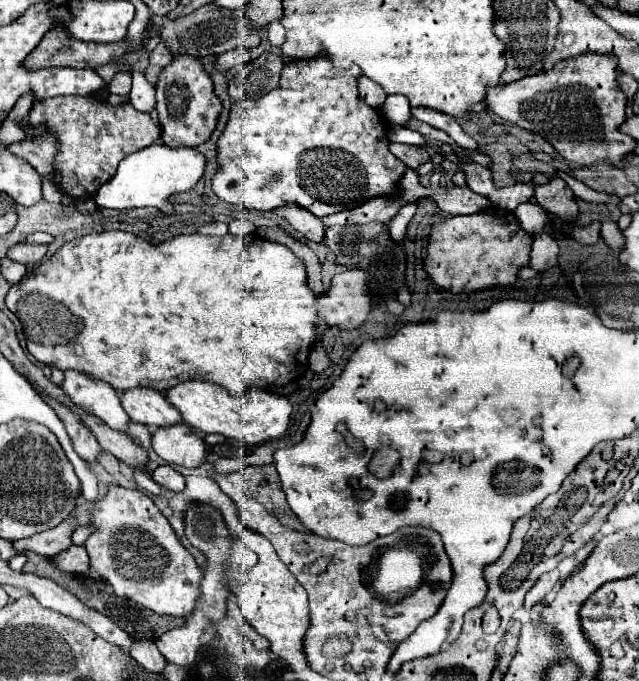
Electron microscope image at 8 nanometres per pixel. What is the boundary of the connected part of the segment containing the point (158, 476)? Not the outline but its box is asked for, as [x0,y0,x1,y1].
[153,466,185,492]

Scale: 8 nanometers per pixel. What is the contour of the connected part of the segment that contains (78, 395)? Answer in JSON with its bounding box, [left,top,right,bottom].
[63,370,131,434]

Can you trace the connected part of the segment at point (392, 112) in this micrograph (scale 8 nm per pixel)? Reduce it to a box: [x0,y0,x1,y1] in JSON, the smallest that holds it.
[383,96,411,126]

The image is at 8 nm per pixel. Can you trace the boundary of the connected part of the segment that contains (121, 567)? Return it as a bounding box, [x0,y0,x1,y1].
[85,486,203,618]

